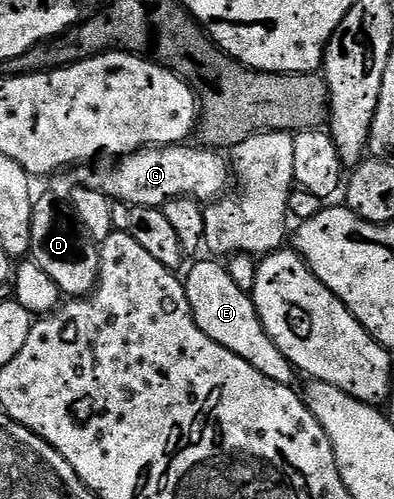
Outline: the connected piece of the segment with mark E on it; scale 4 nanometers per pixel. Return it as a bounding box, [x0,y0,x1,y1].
[184,261,296,386]

